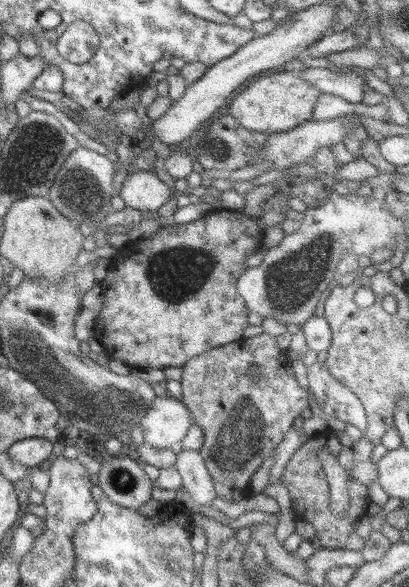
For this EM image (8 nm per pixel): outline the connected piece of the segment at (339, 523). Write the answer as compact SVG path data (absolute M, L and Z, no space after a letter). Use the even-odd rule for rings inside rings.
M318 430L316 434L302 443L298 450L289 458L279 479L285 486L285 489L287 489L287 494L289 499L291 499L290 511L292 515L295 519L305 520L313 526L315 536L317 536L317 540L319 540L319 544L321 544L323 549L359 552L364 546L363 539L355 533L355 525L361 516L366 515L364 508L370 505L370 500L366 493L366 486L349 476L349 472L352 469L351 448L341 445L338 440L338 434L332 430ZM317 448L323 448L322 450L329 454L341 466L341 469L348 474L345 486L348 492L349 504L339 514L333 514L329 510L328 482L325 479L320 462L316 458Z

